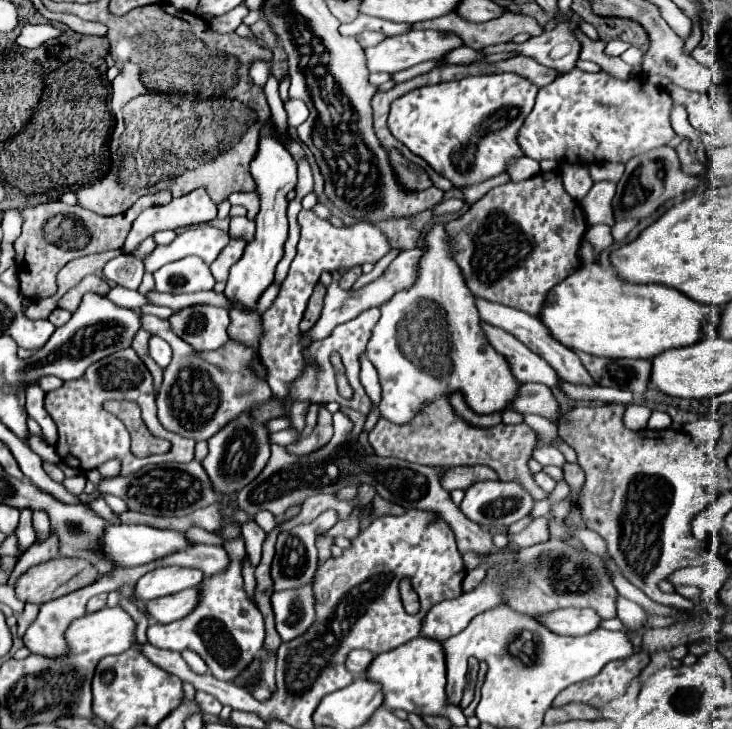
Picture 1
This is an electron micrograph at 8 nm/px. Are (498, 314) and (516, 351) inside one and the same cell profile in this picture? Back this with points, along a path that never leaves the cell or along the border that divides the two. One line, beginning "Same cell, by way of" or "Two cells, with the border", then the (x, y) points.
Two cells, with the border (483, 323), (501, 328), (504, 332), (508, 332), (508, 334), (516, 337), (532, 352), (535, 352), (548, 362), (559, 378)

